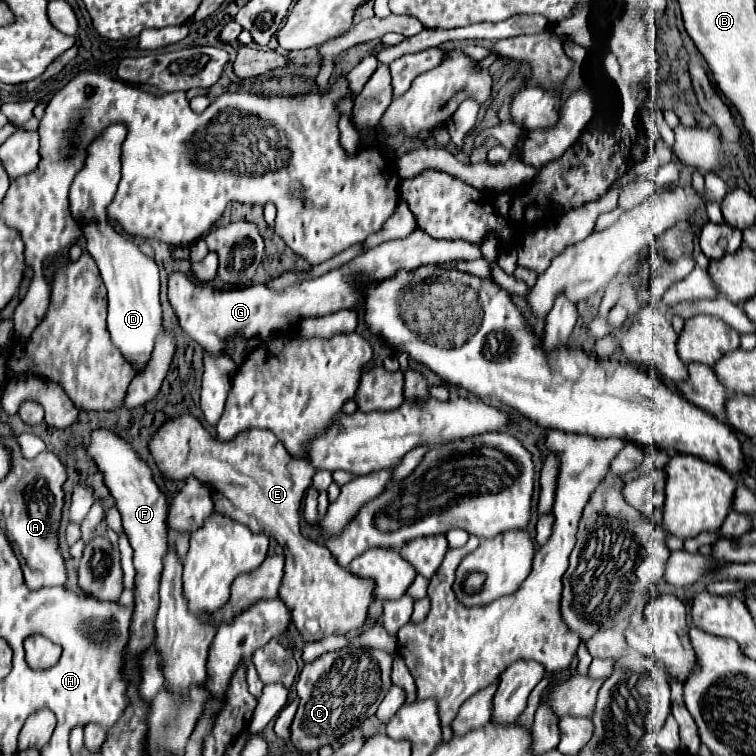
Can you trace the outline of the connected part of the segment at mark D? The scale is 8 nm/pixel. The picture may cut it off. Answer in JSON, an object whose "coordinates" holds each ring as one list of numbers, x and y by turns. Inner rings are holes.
{"coordinates":[[111,124,87,146,83,168,71,182,69,210,71,216,81,222,87,252,93,256,109,292,107,326,111,332,111,340,115,342,115,346,119,346,127,360,135,362,135,366,143,370,147,360,151,358,155,338,163,330,159,304,159,268,155,260,145,256,129,238,115,232,111,220,107,218,107,206,111,204,121,178,119,156,125,136,127,128,123,124]]}

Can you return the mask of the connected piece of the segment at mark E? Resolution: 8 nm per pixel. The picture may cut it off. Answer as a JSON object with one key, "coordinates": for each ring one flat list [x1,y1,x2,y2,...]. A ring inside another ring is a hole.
{"coordinates":[[189,414,165,422,153,436,149,450,167,478,177,480,177,474,195,474,199,480,213,484,217,512,227,514,255,532,273,536,285,548,285,574,279,598,291,608,293,624,305,642,315,642,325,636,345,636,365,626,367,610,371,602,375,602,375,584,371,578,351,574,351,570,335,562,335,556,323,544,301,536,302,499,317,472,307,460,291,458,269,430,251,428,237,434,231,442,219,442],[309,618,321,624,317,636,305,630,305,620]]}

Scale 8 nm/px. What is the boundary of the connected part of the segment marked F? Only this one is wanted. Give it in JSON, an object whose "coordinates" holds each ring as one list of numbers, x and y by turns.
{"coordinates":[[97,428,91,432,89,442,85,444,87,456,97,464,97,470,103,474,105,486,111,490,111,496,117,502,117,508,123,518,123,528,133,548,133,564,137,570,135,576,135,614,131,624,129,638,129,664,127,674,135,682,137,666,135,658,155,642,155,614,159,608,159,578,163,570,163,556,167,552,167,496,159,490,153,480,149,466,137,456,133,446,117,436,111,430]]}

